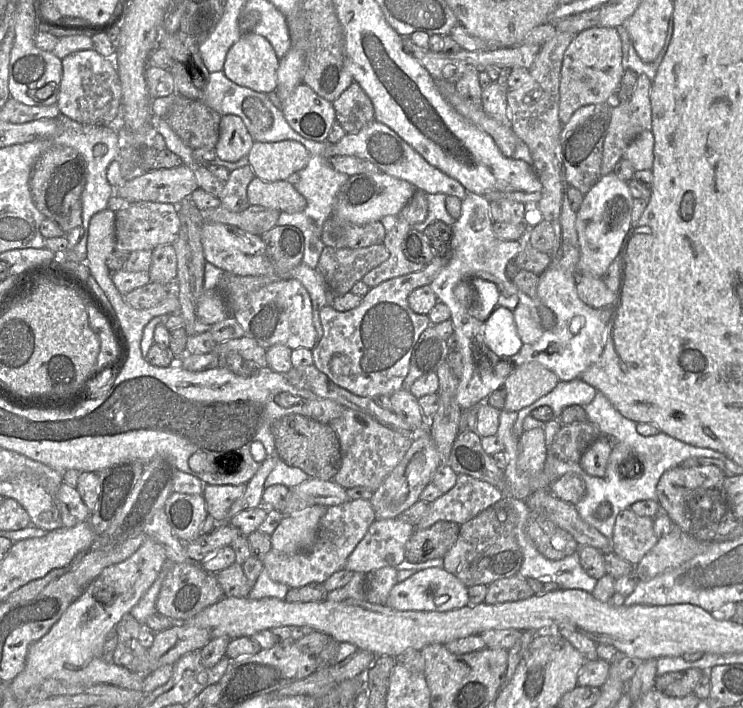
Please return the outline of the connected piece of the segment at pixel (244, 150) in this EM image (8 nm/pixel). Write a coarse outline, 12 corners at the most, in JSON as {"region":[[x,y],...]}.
{"region":[[224,115],[216,155],[248,156],[254,141],[242,119]]}

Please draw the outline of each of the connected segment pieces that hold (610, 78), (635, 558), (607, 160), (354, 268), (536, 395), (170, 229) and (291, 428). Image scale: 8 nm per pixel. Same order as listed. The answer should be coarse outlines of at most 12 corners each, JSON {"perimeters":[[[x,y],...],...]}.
{"perimeters":[[[616,28],[576,34],[560,73],[562,125],[606,105],[626,69]],[[654,518],[615,519],[610,552],[636,566],[657,544]],[[638,75],[632,98],[612,110],[601,177],[629,144],[652,130],[651,85]],[[383,244],[325,246],[317,270],[330,301],[388,258]],[[537,361],[505,381],[504,410],[518,412],[551,392],[555,373]],[[139,201],[115,212],[115,250],[173,244],[174,204]],[[300,414],[273,425],[276,455],[310,478],[341,464],[328,423]]]}

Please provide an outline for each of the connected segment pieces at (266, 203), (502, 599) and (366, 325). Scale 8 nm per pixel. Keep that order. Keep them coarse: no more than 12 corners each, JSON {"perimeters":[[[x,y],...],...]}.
{"perimeters":[[[254,177],[250,205],[296,213],[306,199],[288,180]],[[515,575],[489,584],[483,603],[526,600],[534,591]],[[449,255],[320,311],[313,365],[361,397],[402,389],[432,324],[409,294]]]}

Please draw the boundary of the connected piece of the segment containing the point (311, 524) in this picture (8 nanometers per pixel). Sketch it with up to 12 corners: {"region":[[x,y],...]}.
{"region":[[327,506],[285,515],[271,535],[272,549],[294,554],[316,540]]}

